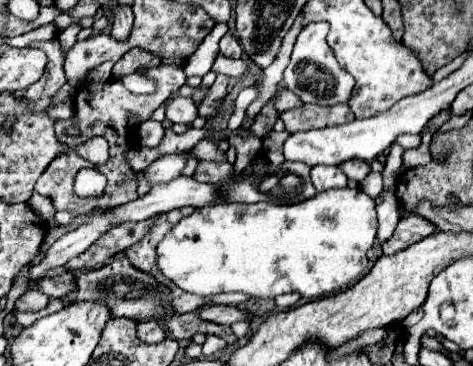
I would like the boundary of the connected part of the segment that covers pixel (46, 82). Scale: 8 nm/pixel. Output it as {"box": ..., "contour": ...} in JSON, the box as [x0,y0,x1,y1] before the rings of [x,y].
{"box":[20,41,66,109],"contour":[[[42,41],[42,43],[32,43],[29,48],[42,49],[48,55],[48,67],[42,75],[40,81],[36,81],[30,89],[26,89],[24,93],[20,93],[22,99],[26,99],[28,105],[32,105],[32,109],[42,109],[50,103],[50,99],[60,91],[60,87],[66,83],[64,77],[64,53],[60,49],[58,41]]]}

